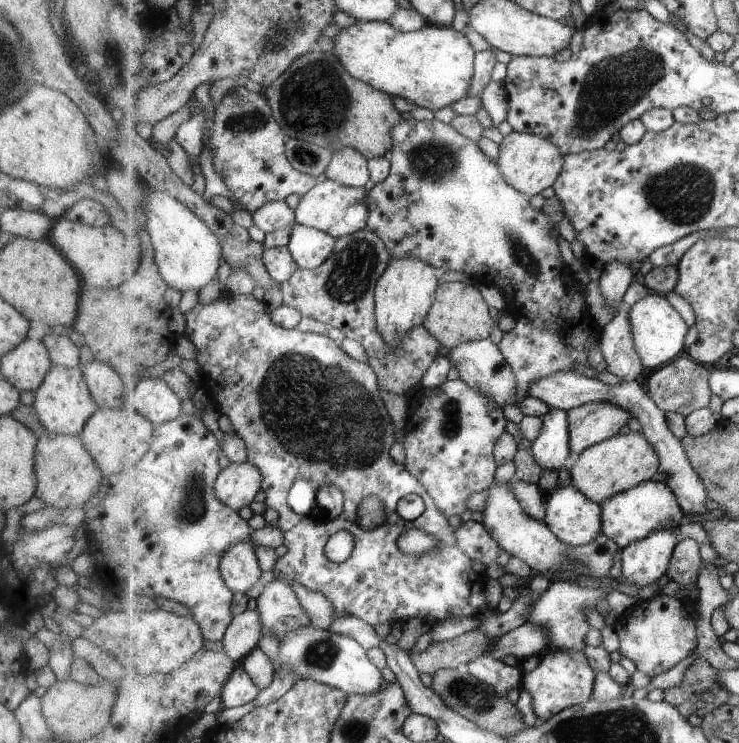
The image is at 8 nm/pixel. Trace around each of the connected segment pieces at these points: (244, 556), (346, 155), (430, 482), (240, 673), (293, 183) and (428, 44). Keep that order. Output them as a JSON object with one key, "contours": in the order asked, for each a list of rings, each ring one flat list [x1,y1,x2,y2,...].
{"contours":[[[237,543,220,562,224,581,233,592,249,592,267,577,260,565,256,548,251,543]],[[343,147,334,152,325,172,326,178,333,179,345,186,363,187,371,179,368,159,356,148]],[[461,378,447,380,437,388,424,386,408,399,411,424,405,429,405,468,428,488,449,518,461,514,469,509,467,502,473,493,493,484,498,466,494,451,507,426,503,407]],[[243,663,237,664,222,692,224,708,237,708,260,695,260,688,253,682,252,676,245,670]],[[237,86,219,102,208,140,213,165,245,210,259,211,269,201,282,201,291,194,302,197,318,185,316,177,298,171,288,159,288,139,264,91,254,93]],[[357,20,353,25,342,28,333,40,335,54,354,77,391,96,402,97,415,106,425,107,433,112,464,99,473,86,476,51,464,30,458,32,453,27,427,24,422,29,404,33,389,21]]]}

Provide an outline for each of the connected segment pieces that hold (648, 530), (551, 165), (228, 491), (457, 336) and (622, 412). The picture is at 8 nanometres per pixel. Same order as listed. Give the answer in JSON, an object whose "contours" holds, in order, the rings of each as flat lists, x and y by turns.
{"contours":[[[648,480,635,488,616,494,601,504,602,532,612,538,621,549,631,543,646,539,652,532,661,529,679,528,685,522,685,512,676,493,664,481]],[[513,130,503,138,500,147,501,152,497,162,500,171,510,185,530,197,541,194,545,188,553,187,564,171,565,154,545,137]],[[233,463,220,472,216,480,216,497,233,510,249,506,262,488,264,476,251,463]],[[461,281,441,283,435,303,433,303,423,325,442,342,443,346,455,349,460,344,488,339,491,336,491,332,496,327,496,320,491,318,489,306,490,304,483,293,474,284]],[[590,402,568,411,573,459,587,448,618,435,634,417,632,412,608,402]]]}

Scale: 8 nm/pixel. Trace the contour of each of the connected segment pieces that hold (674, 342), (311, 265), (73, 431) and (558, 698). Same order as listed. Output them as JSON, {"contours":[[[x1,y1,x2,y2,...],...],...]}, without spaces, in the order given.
{"contours":[[[650,292,637,301,630,310,630,321,634,334,634,345,646,368,651,370,663,367,673,361,678,352,685,350,685,336,690,324,665,295]],[[295,222,288,247,301,268,314,269,327,262,336,242,328,232]],[[53,365,49,367,37,390,33,392,32,407,47,433,54,435,77,435,81,432,85,421,98,409,89,394,79,366,64,367]],[[552,650,541,655,541,664,531,672,524,673,523,688,531,691,534,698,534,705,537,716,548,721,559,712,573,705,583,704,586,700,592,697,594,684,596,682,596,670,592,667,588,654,585,651,563,652]]]}

